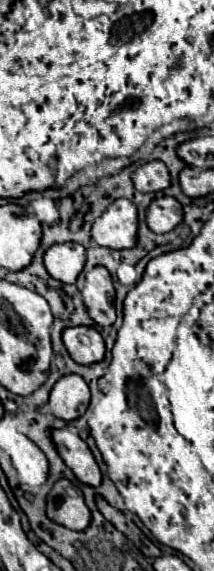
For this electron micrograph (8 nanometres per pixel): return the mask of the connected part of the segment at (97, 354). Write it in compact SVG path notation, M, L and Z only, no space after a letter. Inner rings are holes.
M70 327L62 335L70 357L80 365L94 365L104 359L104 339L94 327Z

